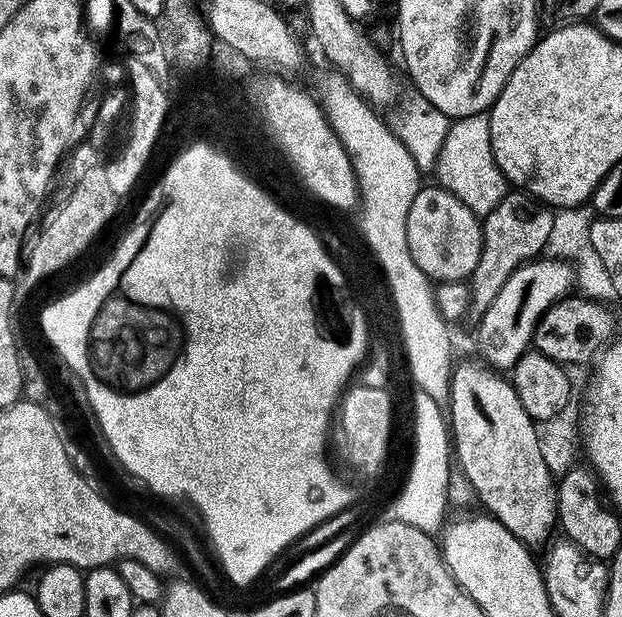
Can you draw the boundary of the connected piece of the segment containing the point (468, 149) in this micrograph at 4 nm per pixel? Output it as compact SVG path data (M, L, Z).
M478 113L461 117L450 122L450 129L436 159L434 176L442 188L447 189L465 207L469 207L477 215L486 215L501 203L501 199L509 191L509 182L493 159L491 140L489 139L489 116Z

